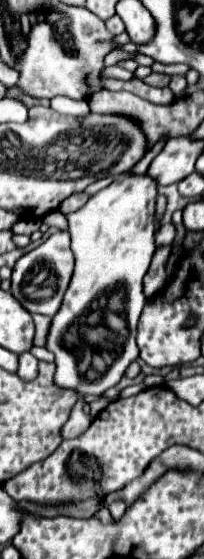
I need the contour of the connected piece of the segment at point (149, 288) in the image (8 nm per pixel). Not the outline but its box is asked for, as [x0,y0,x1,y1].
[144,248,170,298]

